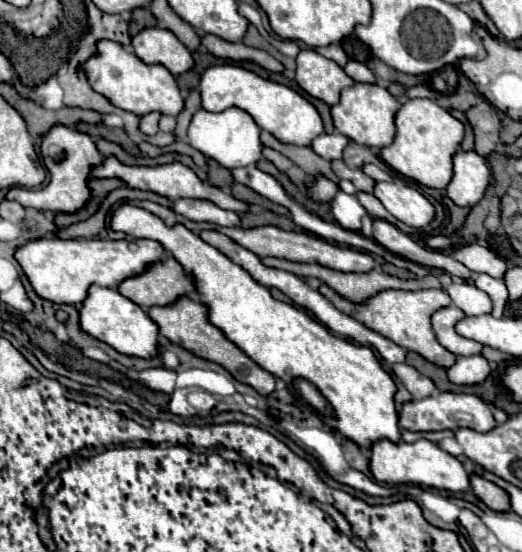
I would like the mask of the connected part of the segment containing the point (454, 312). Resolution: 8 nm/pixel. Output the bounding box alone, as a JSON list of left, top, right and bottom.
[432,305,482,355]

